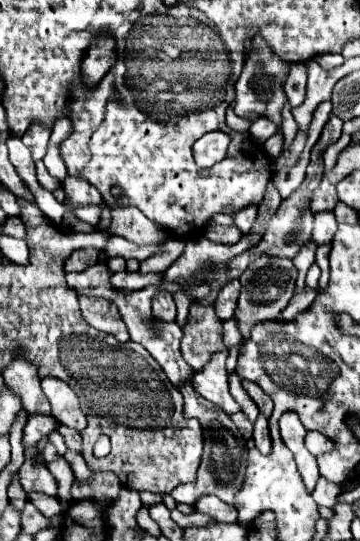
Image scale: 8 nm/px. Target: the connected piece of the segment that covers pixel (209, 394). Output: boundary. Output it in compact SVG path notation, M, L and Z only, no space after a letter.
M228 349L212 355L212 359L208 361L208 367L204 367L204 371L200 371L200 373L194 373L192 387L204 399L208 399L216 407L220 407L224 413L232 415L232 413L240 411L240 405L234 401L234 397L228 391L226 357L228 357Z

